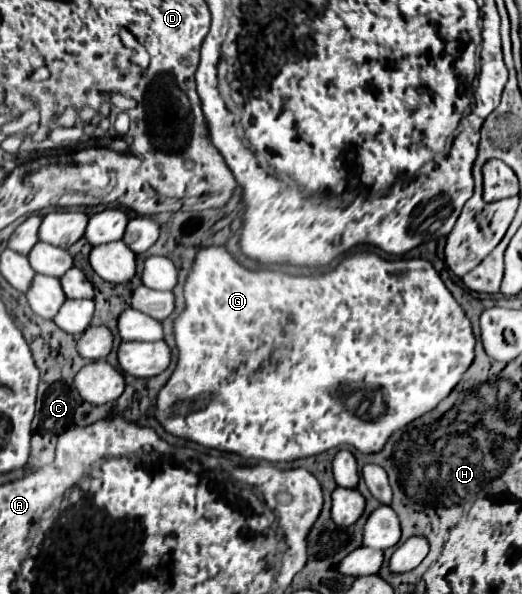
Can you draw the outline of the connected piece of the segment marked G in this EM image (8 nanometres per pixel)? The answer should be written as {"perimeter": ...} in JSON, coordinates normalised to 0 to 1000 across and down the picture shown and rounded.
{"perimeter":[[[393,414],[377,424],[366,458],[354,471],[354,519],[335,535],[331,559],[335,559],[343,603],[328,636],[301,660],[297,694],[293,694],[312,724],[339,737],[377,744],[393,754],[408,754],[420,761],[446,761],[473,774],[485,771],[485,774],[538,778],[538,781],[557,781],[592,768],[607,768],[649,751],[672,751],[695,764],[722,764],[726,758],[734,758],[749,731],[776,721],[784,710],[807,704],[810,697],[822,697],[822,690],[833,690],[837,680],[868,660],[868,650],[883,643],[898,613],[910,606],[910,576],[914,576],[902,556],[902,539],[891,532],[887,519],[875,512],[868,495],[852,485],[849,471],[841,468],[826,441],[810,434],[745,441],[707,421],[669,424],[649,441],[649,448],[626,461],[554,465],[542,458],[519,458],[515,451],[473,455],[450,438],[450,431],[435,421],[435,414]]]}

